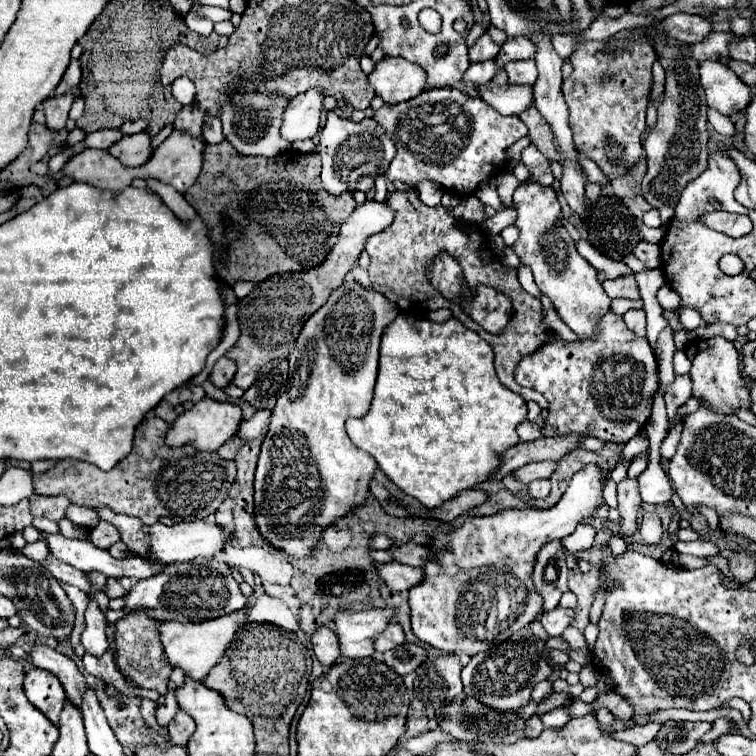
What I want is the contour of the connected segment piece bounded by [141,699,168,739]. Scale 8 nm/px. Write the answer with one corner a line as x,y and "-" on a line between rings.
143,699
141,705
141,715
143,719
153,728
155,731
159,732
162,736
168,739
168,730
166,727
160,726
155,718
155,713
158,708
158,704
156,701
152,701
149,699

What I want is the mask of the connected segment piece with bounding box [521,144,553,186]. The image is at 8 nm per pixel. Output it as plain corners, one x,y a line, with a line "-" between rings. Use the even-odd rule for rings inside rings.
533,144
521,152
521,162
529,168
535,182
539,182
541,186
551,186
553,184
553,174
551,174
551,168
549,168
549,160

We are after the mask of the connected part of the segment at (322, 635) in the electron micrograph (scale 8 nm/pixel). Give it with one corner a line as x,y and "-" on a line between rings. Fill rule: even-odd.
317,626
315,628
315,632
311,634
311,646
313,646
313,652
315,652
317,660
323,666
333,666
337,662
337,658
339,658
337,636
327,626

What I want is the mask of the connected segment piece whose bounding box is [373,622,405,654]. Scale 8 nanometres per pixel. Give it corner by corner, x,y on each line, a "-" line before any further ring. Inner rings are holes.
397,622
387,624
385,632
381,632
381,636
377,636
377,640
373,640
377,654
383,654
383,652
387,652
387,650
391,650
403,642
405,642
405,636
403,636
403,630

